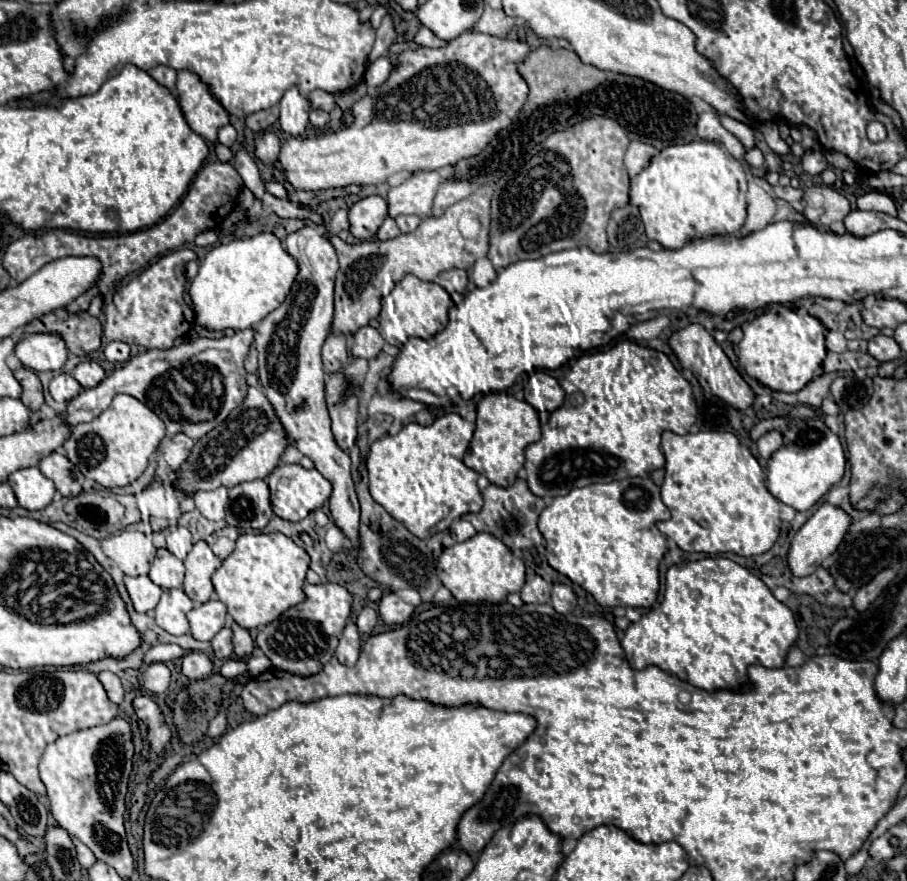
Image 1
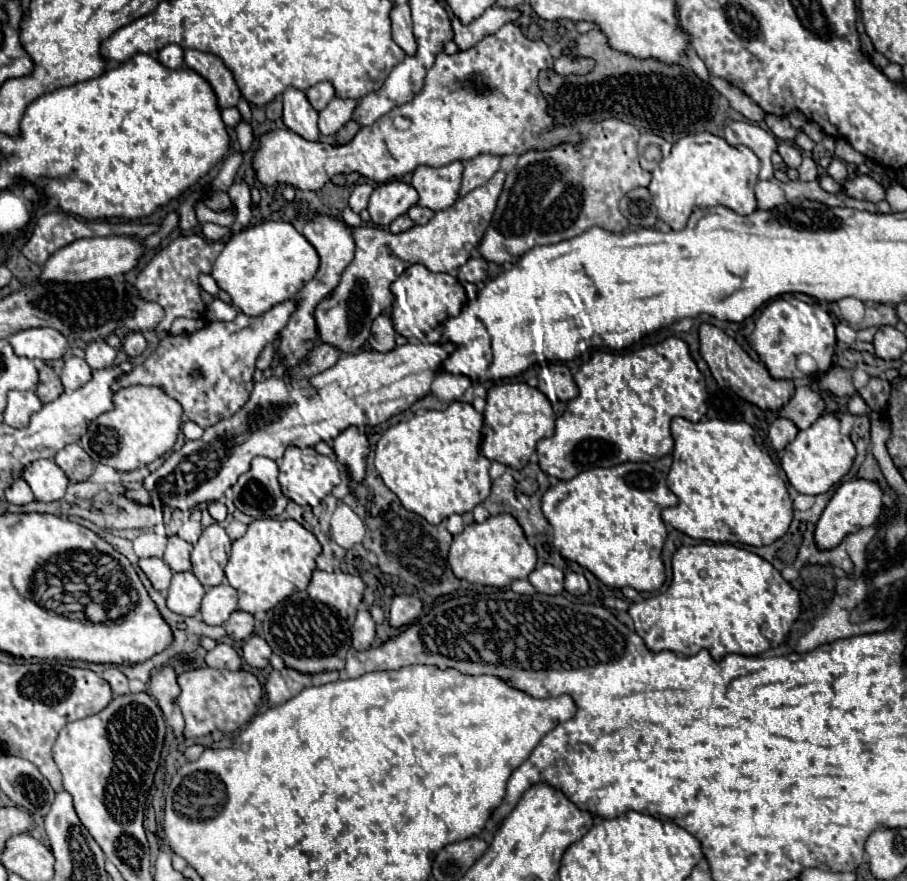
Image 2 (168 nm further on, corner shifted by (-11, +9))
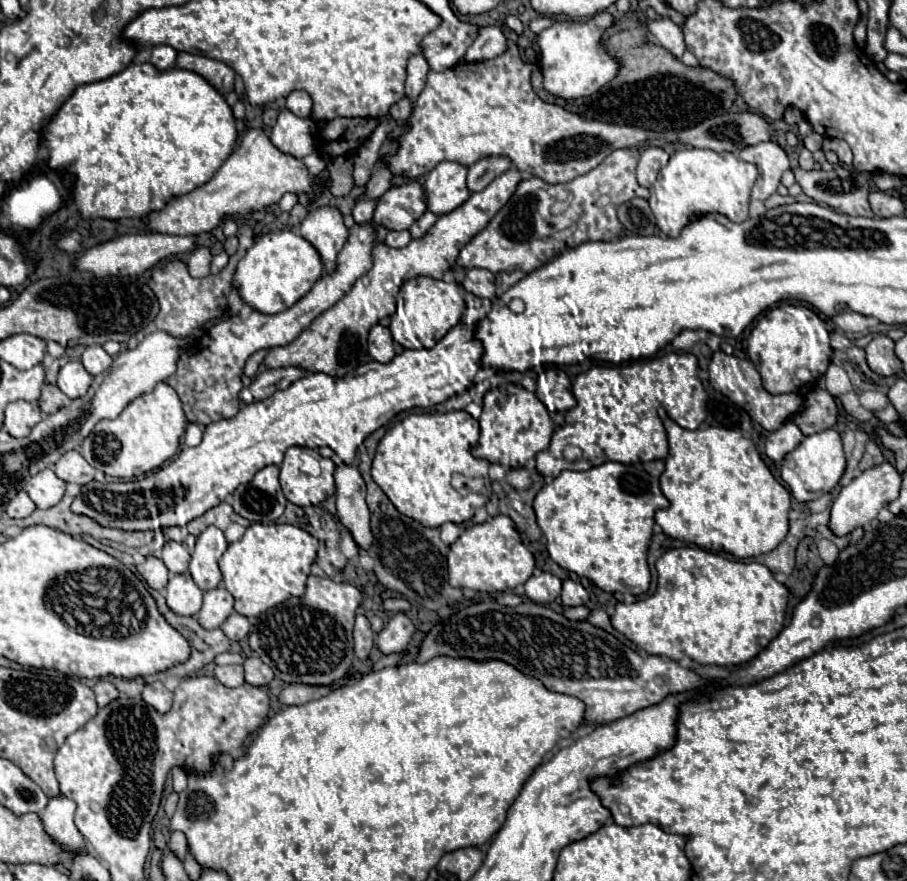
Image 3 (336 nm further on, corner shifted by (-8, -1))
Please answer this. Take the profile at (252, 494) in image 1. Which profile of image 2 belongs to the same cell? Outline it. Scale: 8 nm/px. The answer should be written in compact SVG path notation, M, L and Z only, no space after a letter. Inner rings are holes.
M256 457L250 471L238 479L232 491L236 509L254 519L274 519L288 503L280 491L278 467L268 457Z

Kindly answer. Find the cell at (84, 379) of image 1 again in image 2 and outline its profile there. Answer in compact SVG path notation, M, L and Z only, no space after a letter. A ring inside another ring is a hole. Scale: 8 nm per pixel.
M104 339L92 341L86 347L86 363L90 365L92 371L112 367L116 363L116 357L118 357L118 351L114 351Z

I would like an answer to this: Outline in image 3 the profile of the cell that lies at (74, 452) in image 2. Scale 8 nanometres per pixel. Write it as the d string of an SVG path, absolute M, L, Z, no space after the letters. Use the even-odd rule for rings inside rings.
M67 451L65 455L61 455L61 459L55 463L55 473L59 479L77 485L85 485L95 477L95 469L79 451Z

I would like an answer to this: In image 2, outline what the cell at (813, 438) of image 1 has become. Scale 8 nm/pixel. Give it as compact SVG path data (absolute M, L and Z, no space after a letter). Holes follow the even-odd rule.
M824 413L808 429L798 431L796 439L786 445L780 465L798 493L822 495L830 491L850 471L854 457L856 457L854 443L850 441L848 435L840 431L840 421L834 415Z

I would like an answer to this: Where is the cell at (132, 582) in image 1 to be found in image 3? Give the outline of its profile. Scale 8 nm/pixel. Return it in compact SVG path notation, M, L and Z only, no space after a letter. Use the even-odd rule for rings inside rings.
M147 557L145 563L137 565L137 571L143 575L143 579L149 583L151 589L161 591L165 587L165 583L169 581L169 571L165 567L165 563L157 557Z

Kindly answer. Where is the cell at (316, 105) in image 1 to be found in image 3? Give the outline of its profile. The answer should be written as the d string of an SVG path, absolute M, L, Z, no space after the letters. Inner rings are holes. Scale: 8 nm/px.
M291 91L285 99L285 109L289 109L291 113L295 113L297 117L309 117L311 115L311 107L313 101L309 99L309 95L305 91Z

